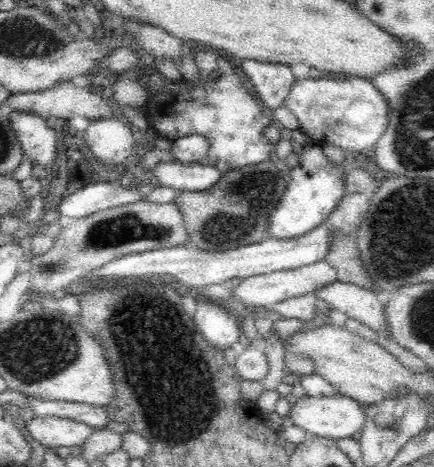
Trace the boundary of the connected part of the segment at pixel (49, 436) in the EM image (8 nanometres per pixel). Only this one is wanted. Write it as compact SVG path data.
M40 417L26 420L27 432L45 448L81 446L94 429L67 418Z

